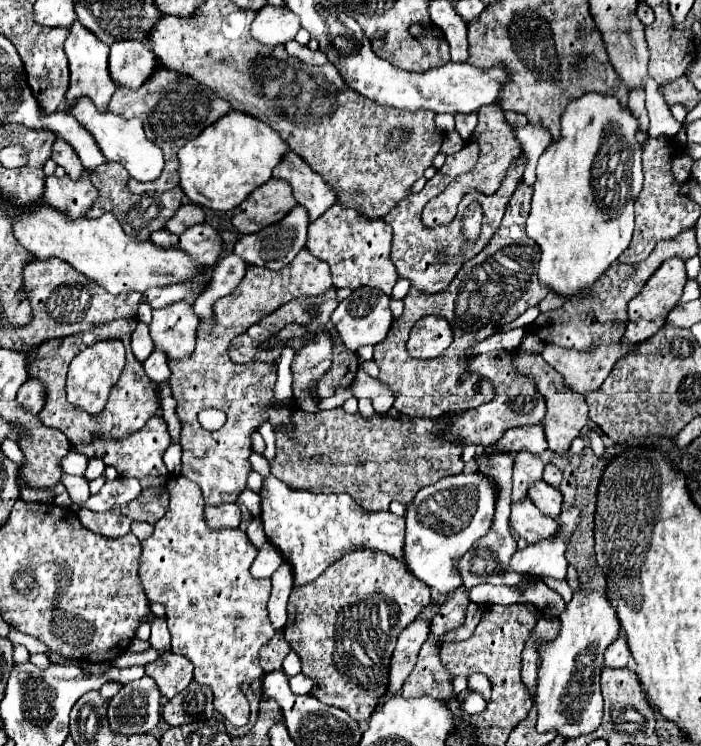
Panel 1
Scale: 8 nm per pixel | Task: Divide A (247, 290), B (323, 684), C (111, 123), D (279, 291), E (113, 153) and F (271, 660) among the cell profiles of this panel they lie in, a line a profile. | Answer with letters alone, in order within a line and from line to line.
A D
B
C E
F

